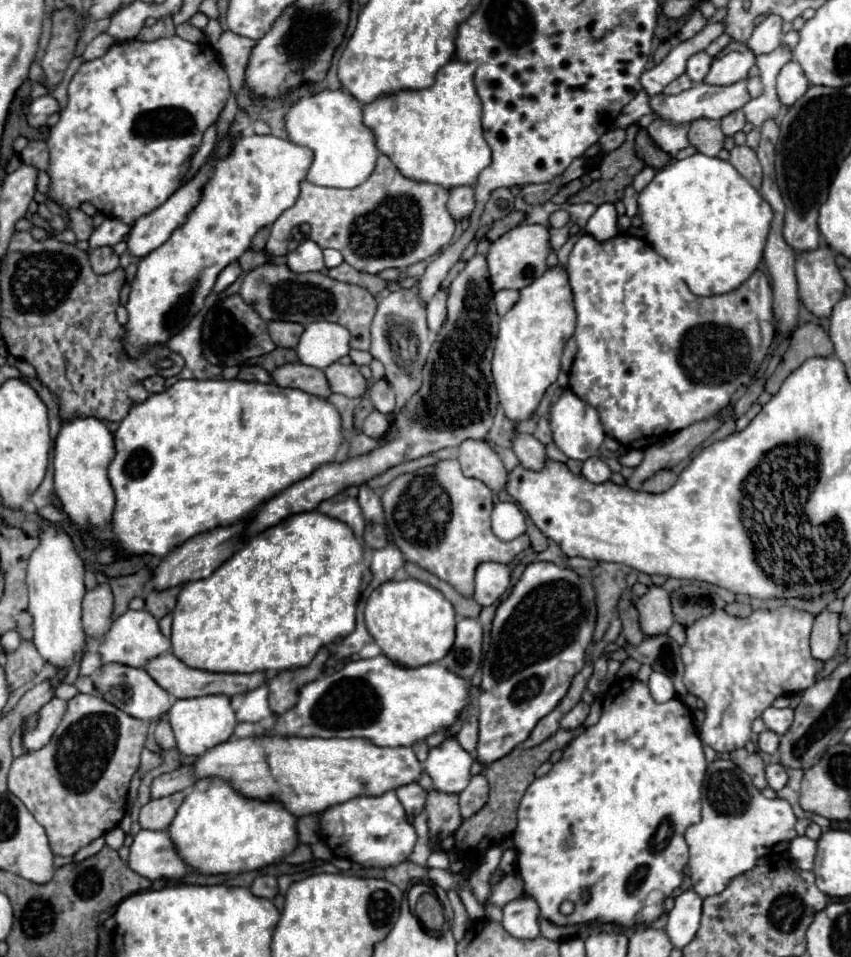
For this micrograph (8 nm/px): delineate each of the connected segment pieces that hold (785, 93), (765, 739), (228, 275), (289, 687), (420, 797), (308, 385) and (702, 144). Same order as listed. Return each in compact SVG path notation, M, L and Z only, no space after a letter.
M790 61L780 69L778 97L780 97L782 105L790 107L792 103L796 103L796 99L800 99L808 87L810 87L810 83L808 83L802 67L796 61Z
M762 731L758 735L758 749L760 751L774 755L778 751L778 743L780 743L780 735L776 735L774 731Z
M238 261L230 263L228 267L224 267L224 271L218 275L218 281L216 281L216 285L214 285L214 291L216 291L216 293L224 291L230 283L236 281L236 277L238 277L240 273L242 273L242 269L240 269L240 263L238 263Z
M322 647L322 651L312 659L308 667L298 667L296 671L282 671L270 679L268 703L270 703L272 713L282 715L284 711L290 711L296 705L300 689L322 675L322 667L328 655L330 655L330 649Z
M408 783L404 787L398 787L394 793L400 799L400 803L404 805L408 817L418 815L426 805L426 791L418 783Z
M286 363L282 367L278 367L274 373L272 373L272 379L278 387L292 387L292 389L300 389L304 393L310 393L310 395L316 395L316 397L330 397L330 387L328 387L328 381L326 381L326 375L322 369L316 369L316 367L308 367L308 365L292 365L292 363Z
M694 119L688 131L690 143L704 155L716 157L724 145L724 133L720 129L720 121L712 119Z

